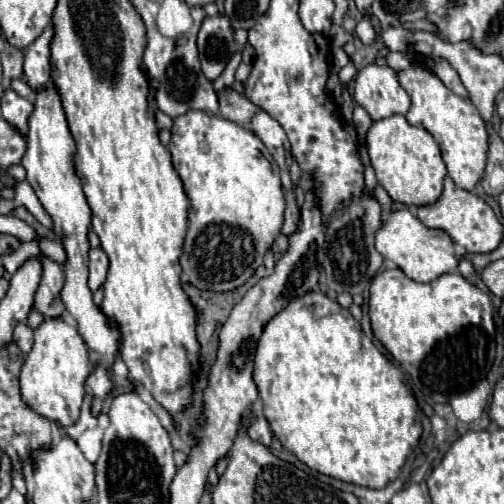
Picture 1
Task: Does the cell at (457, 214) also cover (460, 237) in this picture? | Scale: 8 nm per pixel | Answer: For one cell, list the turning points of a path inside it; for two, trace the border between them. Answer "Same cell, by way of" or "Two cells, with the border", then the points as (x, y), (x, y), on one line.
Same cell, by way of (460, 226)

